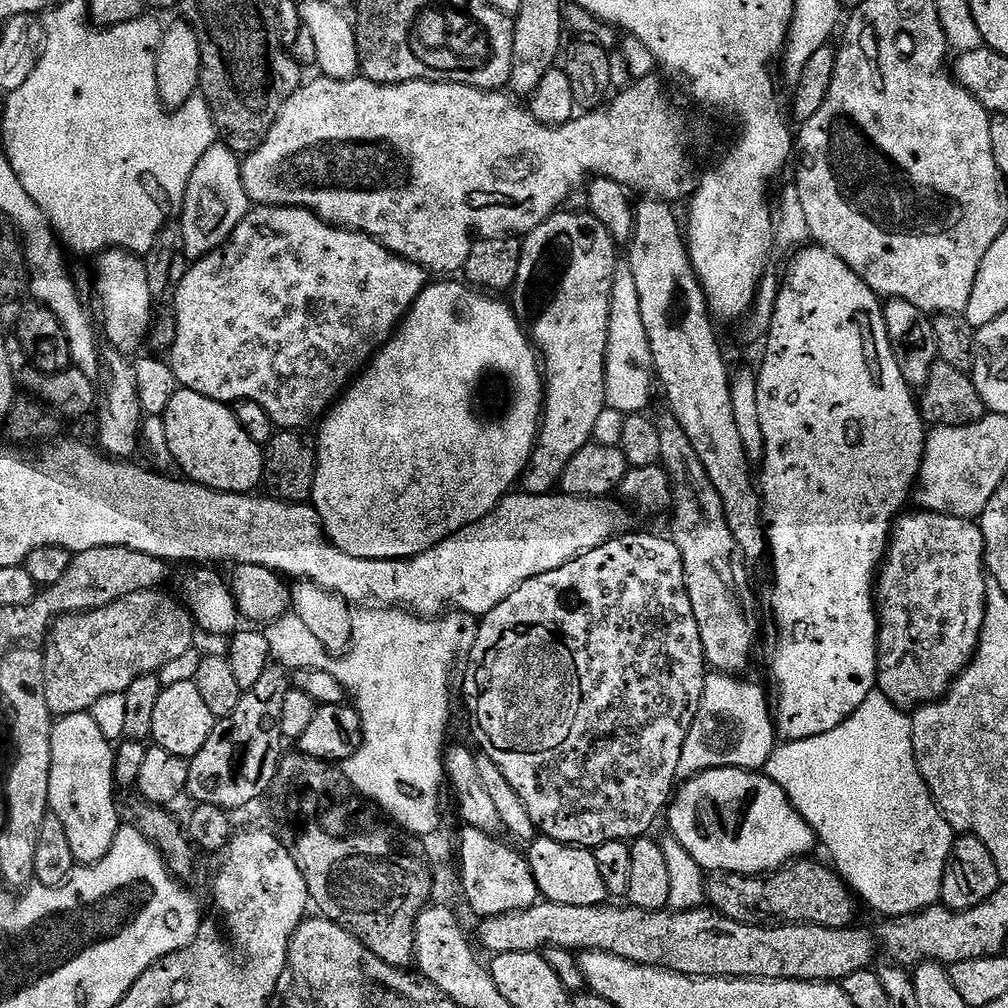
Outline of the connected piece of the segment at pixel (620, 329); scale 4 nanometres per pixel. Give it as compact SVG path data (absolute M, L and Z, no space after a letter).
M627 266L617 267L614 274L614 290L610 298L610 334L606 354L606 405L625 414L640 414L652 400L654 384L654 358L650 350L650 338L646 338L646 326L642 323L642 306L638 302L638 290L634 274Z

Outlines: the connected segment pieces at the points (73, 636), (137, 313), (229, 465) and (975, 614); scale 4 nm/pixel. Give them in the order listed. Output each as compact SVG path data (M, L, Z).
M157 590L130 594L93 612L61 616L52 625L43 654L46 702L53 717L87 712L98 698L125 692L130 682L159 674L162 666L193 648L198 637L196 621L179 599L166 593Z
M109 248L107 252L99 253L96 262L96 292L100 295L101 306L104 307L103 335L106 340L106 335L108 335L108 340L112 343L111 347L115 351L121 354L129 354L128 352L139 353L139 348L143 344L145 347L146 341L149 339L154 319L154 311L152 312L154 298L150 294L150 282L146 282L146 266L143 259L132 255L130 252L124 252L120 248Z
M177 388L173 398L170 399L170 404L166 407L163 414L166 428L166 439L169 442L170 454L174 461L175 467L180 467L185 477L191 480L193 484L201 484L207 488L213 488L219 492L242 492L245 494L251 493L256 490L256 487L261 487L264 478L264 452L262 451L261 445L254 442L254 438L250 438L250 434L246 434L246 430L242 430L242 426L238 426L238 418L234 418L231 407L227 404L220 403L219 400L211 400L206 398L202 394L198 394L194 390L189 388Z
M915 511L901 515L893 524L888 551L874 584L878 613L876 688L894 706L905 710L941 700L948 695L956 677L967 668L982 634L990 583L984 563L984 535L975 519Z

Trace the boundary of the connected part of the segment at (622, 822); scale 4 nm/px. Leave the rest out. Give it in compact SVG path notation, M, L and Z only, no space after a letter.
M648 532L632 535L621 534L590 550L590 554L574 558L574 562L566 562L566 566L558 566L558 570L550 570L550 574L538 574L538 578L522 582L522 586L518 586L506 602L494 606L494 610L479 621L480 629L470 646L469 652L472 653L468 656L468 673L464 676L464 696L468 699L468 716L472 719L472 732L476 735L475 747L489 756L494 766L502 770L506 782L514 786L537 833L560 844L574 844L577 848L594 850L606 842L631 842L651 833L648 831L652 823L659 816L661 819L677 787L678 758L682 758L682 746L698 714L704 689L706 661L698 622L694 622L694 606L690 606L690 594L686 590L682 554L667 535L651 536Z

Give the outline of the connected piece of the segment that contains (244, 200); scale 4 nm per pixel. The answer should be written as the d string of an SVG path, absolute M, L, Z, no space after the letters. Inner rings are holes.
M217 142L202 154L198 166L194 166L194 174L190 174L190 182L186 186L184 207L178 213L182 252L185 257L189 256L189 261L200 260L215 248L222 247L242 218L246 218L250 201L242 182L241 163L241 157L227 144Z

